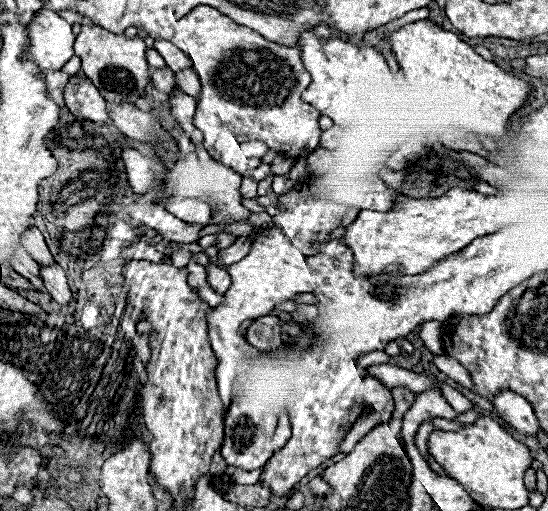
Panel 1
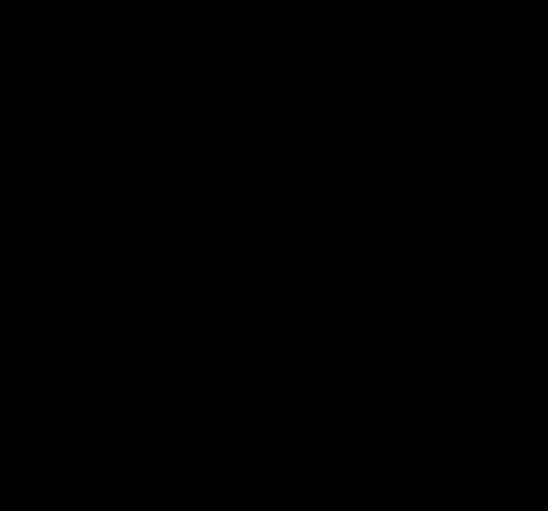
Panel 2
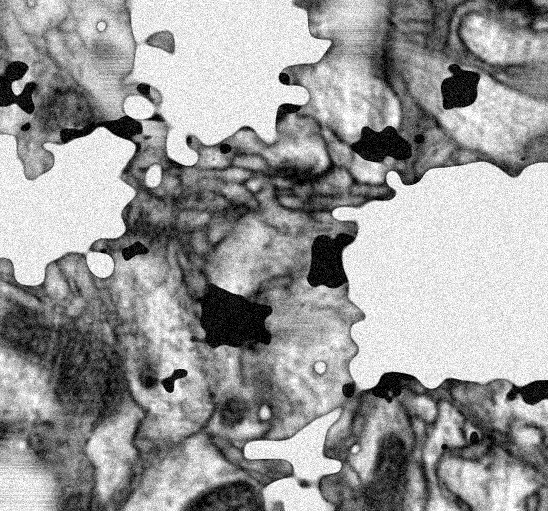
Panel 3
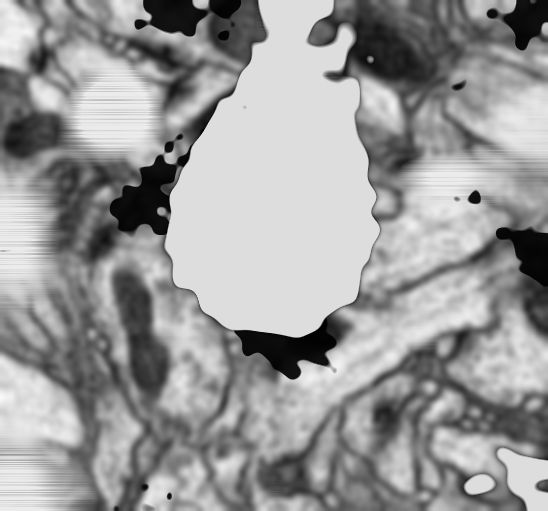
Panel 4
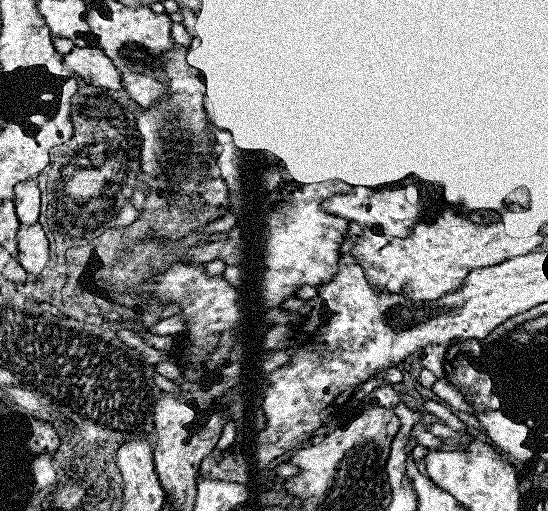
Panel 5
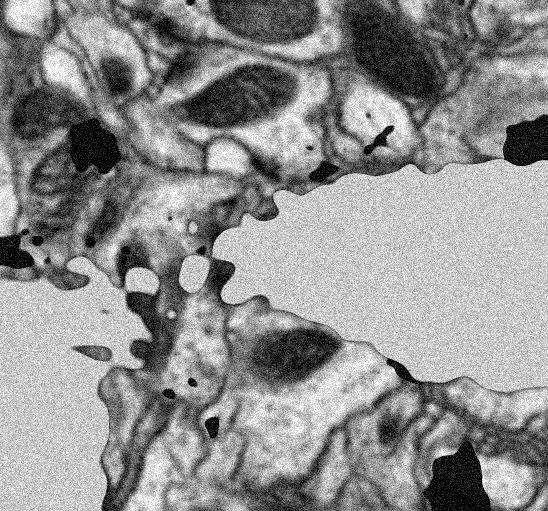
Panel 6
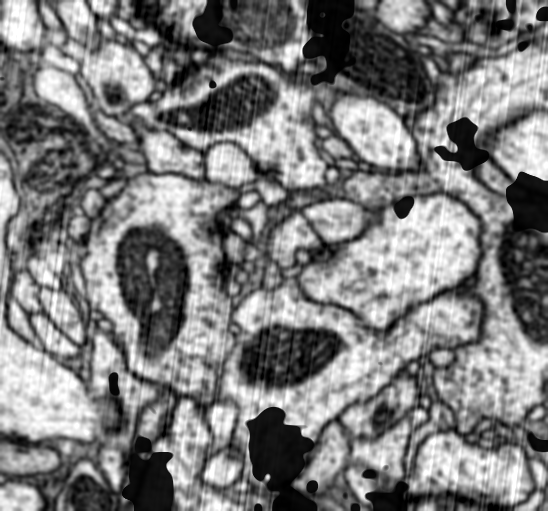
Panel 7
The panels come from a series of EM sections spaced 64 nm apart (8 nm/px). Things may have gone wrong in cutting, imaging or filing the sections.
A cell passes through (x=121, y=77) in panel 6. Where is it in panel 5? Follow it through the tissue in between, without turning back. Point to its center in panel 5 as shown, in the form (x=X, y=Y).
(x=133, y=36)

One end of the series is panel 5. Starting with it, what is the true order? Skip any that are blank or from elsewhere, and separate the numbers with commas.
5, 1, 3, 4, 6, 7

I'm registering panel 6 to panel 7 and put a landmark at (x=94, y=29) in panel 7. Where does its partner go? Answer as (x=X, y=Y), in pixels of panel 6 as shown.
(x=99, y=15)

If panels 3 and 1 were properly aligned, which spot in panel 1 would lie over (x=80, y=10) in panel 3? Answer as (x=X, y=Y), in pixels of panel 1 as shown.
(x=84, y=48)

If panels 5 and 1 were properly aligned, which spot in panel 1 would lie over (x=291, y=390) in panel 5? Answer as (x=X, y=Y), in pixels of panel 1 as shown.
(x=308, y=397)

